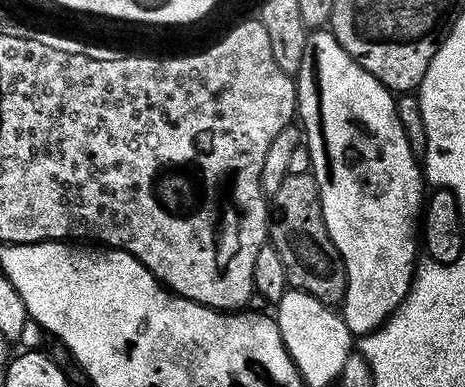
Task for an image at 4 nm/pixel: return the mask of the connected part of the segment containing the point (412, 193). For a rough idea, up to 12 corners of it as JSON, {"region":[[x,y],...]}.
{"region":[[311,30],[297,116],[356,337],[415,278],[425,176],[396,97]]}

